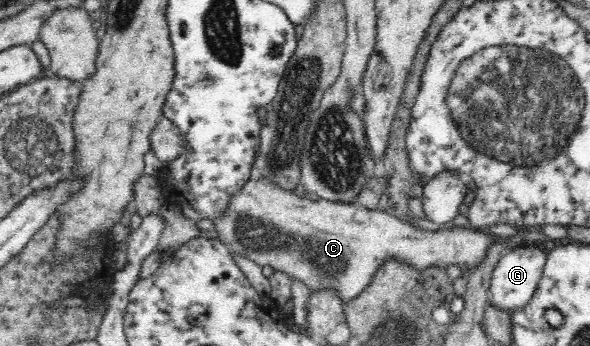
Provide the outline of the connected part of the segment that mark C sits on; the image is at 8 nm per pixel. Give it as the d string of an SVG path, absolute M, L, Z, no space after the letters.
M256 174L248 177L238 189L232 191L226 208L220 211L213 221L216 236L228 245L234 254L248 258L262 269L270 266L275 272L286 274L290 280L303 282L313 292L330 290L344 305L366 290L382 262L390 255L412 264L419 270L430 266L445 266L447 269L451 265L471 269L482 262L485 248L498 238L473 228L466 230L458 226L442 228L438 233L414 229L390 212L368 210L360 205L331 202L322 198L310 200L303 196L300 189L282 187L270 178Z

